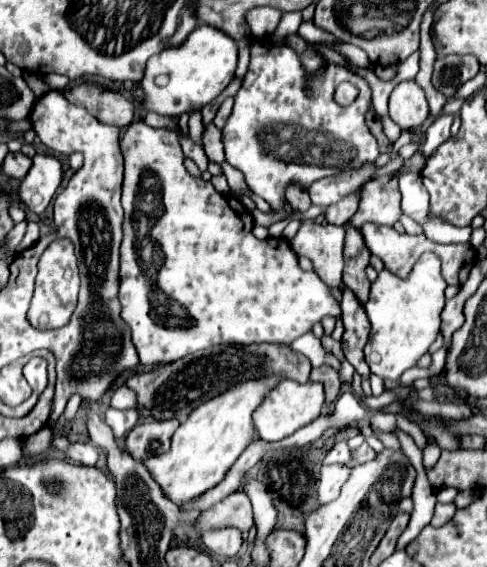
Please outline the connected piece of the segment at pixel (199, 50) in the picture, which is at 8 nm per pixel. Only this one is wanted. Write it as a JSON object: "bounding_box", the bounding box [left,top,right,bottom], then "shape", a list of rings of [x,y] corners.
{"bounding_box":[140,25,236,117],"shape":[[[200,25],[184,39],[182,45],[168,47],[148,59],[144,77],[140,81],[142,107],[158,115],[174,117],[190,111],[200,111],[204,105],[216,99],[220,91],[226,89],[234,79],[236,61],[236,43],[232,43],[228,35],[220,35],[220,31],[212,31],[212,27]]]}

